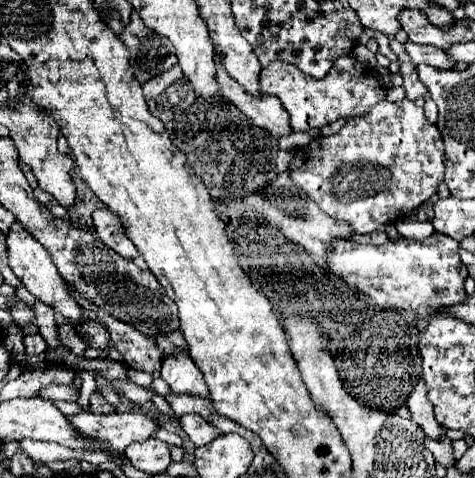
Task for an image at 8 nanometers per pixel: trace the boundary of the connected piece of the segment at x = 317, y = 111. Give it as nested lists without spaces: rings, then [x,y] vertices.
[[[352,54],[342,56],[334,62],[334,68],[322,80],[314,80],[306,76],[302,70],[294,68],[292,64],[274,62],[268,64],[260,72],[260,88],[264,94],[274,94],[280,98],[282,106],[290,114],[292,130],[308,130],[308,128],[322,128],[326,124],[336,122],[338,118],[346,116],[362,116],[366,114],[376,102],[386,98],[384,88],[372,76],[368,66],[356,62]]]

